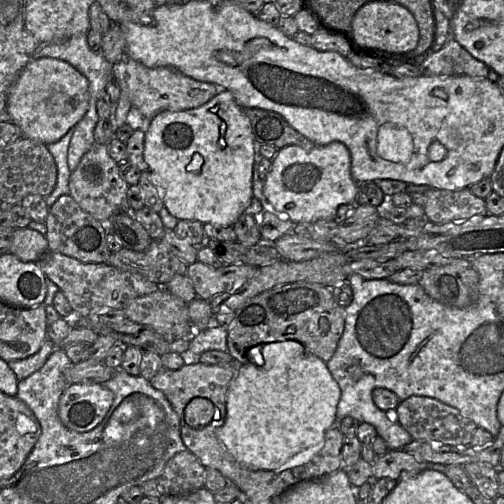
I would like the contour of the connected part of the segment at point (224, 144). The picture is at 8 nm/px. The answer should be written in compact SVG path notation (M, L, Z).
M220 90L198 108L163 111L154 116L145 132L143 158L148 165L151 182L160 190L164 206L178 220L233 227L253 198L255 138L243 109L227 90Z

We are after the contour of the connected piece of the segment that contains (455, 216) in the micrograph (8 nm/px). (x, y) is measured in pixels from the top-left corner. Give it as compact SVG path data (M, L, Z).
M468 188L458 191L428 189L423 194L425 195L423 206L425 218L434 224L473 221L488 215L485 200L475 196Z

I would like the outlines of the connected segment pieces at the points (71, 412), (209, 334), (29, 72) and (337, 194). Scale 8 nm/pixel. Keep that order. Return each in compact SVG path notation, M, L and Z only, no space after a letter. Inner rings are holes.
M74 383L61 395L58 415L68 429L87 432L103 421L113 400L113 392L103 383Z
M219 325L195 331L188 350L181 353L185 360L184 364L200 362L199 356L209 350L227 352L227 337L228 331Z
M40 58L26 65L10 89L7 110L22 137L49 145L59 141L85 116L89 108L88 79L69 63Z
M341 142L328 145L315 145L307 150L300 146L288 146L278 150L272 160L272 167L264 180L263 193L273 210L281 219L288 219L294 224L310 223L317 220L333 220L338 208L352 204L358 195L358 184L351 176L351 155Z

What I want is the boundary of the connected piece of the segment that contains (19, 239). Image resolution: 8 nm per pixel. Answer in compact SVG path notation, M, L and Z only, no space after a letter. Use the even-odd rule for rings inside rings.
M27 227L17 228L8 239L10 239L9 253L23 262L37 262L49 251L45 236Z

